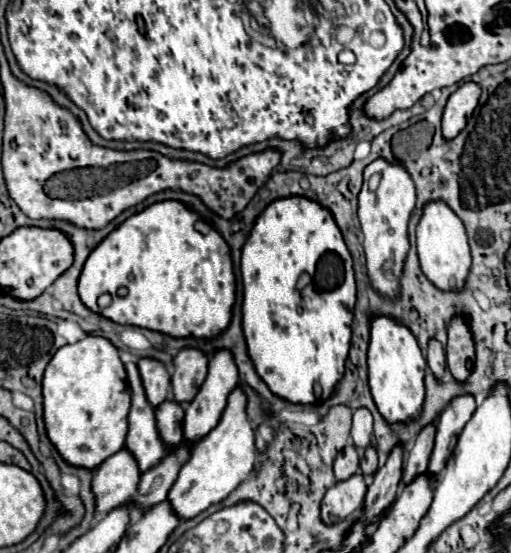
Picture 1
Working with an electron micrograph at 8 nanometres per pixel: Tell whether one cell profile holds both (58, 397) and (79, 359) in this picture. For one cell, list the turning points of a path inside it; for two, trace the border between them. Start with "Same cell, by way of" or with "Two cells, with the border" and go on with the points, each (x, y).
Same cell, by way of (63, 381)

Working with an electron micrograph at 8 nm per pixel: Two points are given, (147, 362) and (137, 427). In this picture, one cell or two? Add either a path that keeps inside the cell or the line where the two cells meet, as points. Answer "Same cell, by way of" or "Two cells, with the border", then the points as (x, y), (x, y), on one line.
Two cells, with the border (136, 358), (138, 369), (142, 378), (142, 383), (144, 384), (144, 389), (146, 390), (146, 397), (155, 408)

